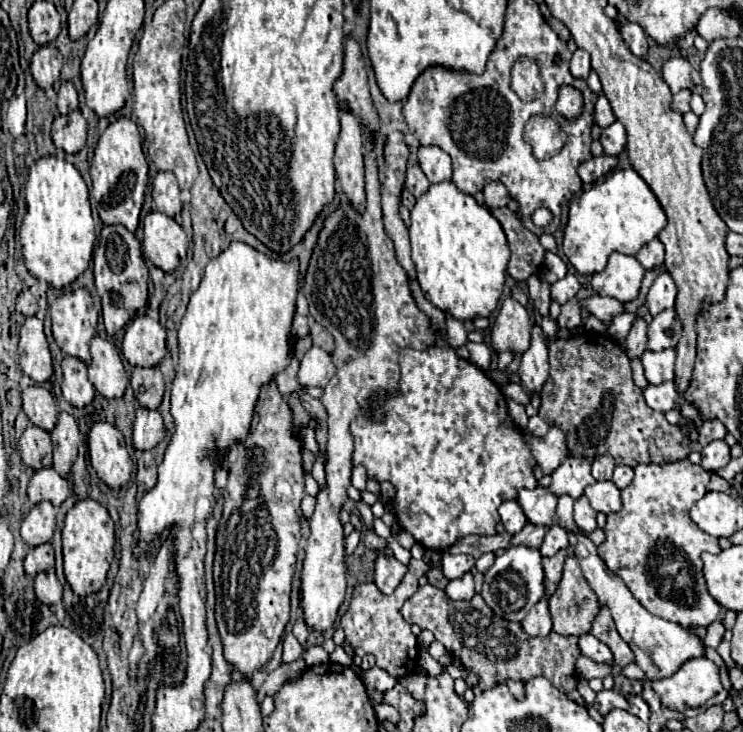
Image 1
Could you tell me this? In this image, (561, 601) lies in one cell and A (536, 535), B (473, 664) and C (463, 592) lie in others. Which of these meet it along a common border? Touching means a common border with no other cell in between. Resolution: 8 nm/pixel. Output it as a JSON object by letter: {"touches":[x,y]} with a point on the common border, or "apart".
{"A":"apart","B":{"touches":[564,635]},"C":"apart"}

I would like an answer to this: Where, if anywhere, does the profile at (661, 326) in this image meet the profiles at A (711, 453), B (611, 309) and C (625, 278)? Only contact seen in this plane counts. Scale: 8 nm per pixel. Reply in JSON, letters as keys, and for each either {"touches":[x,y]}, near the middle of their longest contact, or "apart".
{"A":"apart","B":"apart","C":"apart"}

